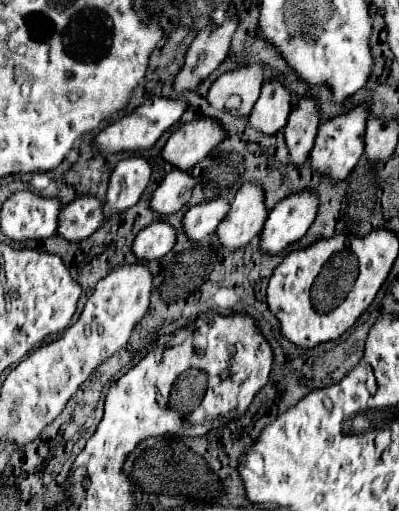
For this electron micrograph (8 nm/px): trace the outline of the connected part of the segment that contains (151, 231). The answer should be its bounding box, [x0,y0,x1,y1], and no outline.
[131,221,175,261]

